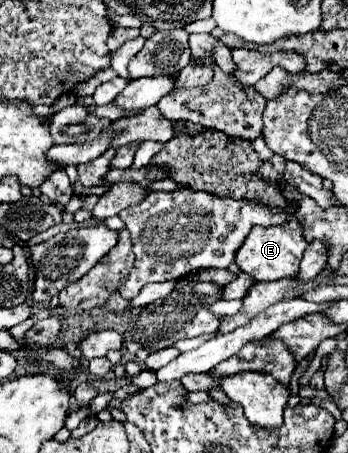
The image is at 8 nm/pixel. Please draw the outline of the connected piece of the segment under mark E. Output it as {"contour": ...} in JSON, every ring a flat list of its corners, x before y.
{"contour":[[293,214,293,220,287,220,285,224,277,226,253,226,249,236,245,238,245,244,237,250,235,262,237,266,253,276,255,280,279,280,279,278,293,278,299,270,299,260,303,256,303,250,307,248,305,238,301,236,299,220]]}

